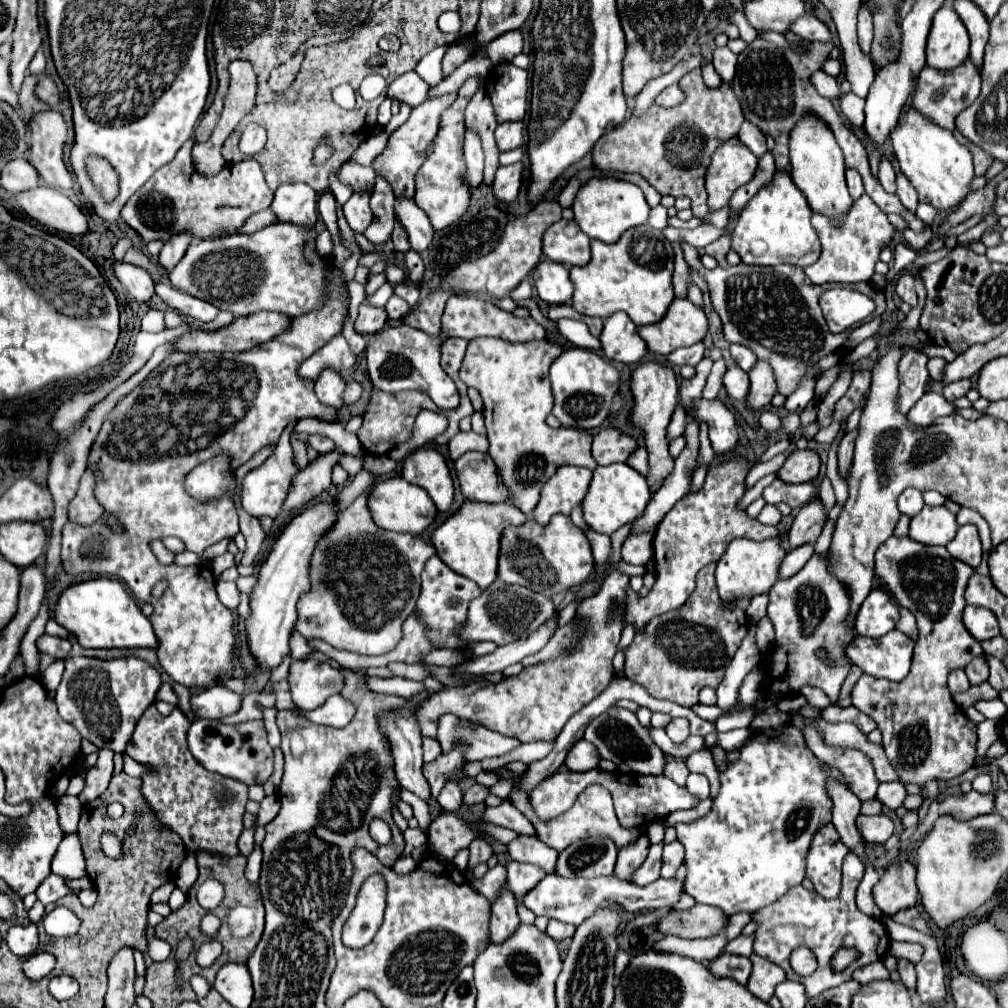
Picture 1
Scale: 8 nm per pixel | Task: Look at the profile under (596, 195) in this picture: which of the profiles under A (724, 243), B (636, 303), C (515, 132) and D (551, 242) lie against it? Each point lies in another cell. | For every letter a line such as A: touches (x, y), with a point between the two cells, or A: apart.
A: apart
B: touches (619, 238)
C: apart
D: touches (584, 233)

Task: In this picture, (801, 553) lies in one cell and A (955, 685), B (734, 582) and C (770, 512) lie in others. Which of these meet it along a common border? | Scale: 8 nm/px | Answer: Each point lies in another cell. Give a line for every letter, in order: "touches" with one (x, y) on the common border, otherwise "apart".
A: apart
B: touches (780, 566)
C: apart

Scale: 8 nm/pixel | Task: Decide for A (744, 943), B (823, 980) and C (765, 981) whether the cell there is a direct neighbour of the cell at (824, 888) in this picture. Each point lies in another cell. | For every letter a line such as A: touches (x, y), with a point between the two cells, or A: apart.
A: apart
B: touches (839, 883)
C: apart

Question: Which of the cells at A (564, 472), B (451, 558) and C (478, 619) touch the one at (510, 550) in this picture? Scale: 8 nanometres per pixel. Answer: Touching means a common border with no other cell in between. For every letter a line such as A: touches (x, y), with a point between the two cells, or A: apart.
A: touches (549, 520)
B: touches (499, 544)
C: touches (524, 586)

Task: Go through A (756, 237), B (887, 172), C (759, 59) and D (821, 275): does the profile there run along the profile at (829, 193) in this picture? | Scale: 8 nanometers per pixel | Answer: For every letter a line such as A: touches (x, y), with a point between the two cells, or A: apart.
A: touches (801, 192)
B: apart
C: touches (823, 125)
D: touches (831, 220)

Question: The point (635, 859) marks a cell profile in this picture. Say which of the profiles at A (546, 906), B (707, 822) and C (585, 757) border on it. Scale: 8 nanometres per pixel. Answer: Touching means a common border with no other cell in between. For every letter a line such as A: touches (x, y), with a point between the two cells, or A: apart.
A: touches (621, 879)
B: apart
C: apart

